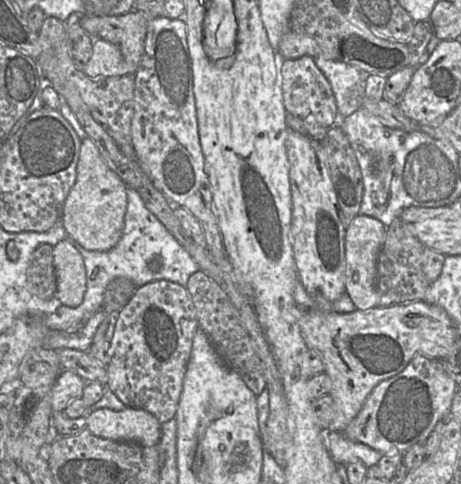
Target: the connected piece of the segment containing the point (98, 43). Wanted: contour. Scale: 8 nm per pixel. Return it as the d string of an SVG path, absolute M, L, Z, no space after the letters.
M94 39L93 54L84 68L84 73L91 79L129 75L120 49L104 39Z

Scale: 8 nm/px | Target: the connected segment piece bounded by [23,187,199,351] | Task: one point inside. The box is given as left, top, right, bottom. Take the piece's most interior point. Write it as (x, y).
(144, 239)

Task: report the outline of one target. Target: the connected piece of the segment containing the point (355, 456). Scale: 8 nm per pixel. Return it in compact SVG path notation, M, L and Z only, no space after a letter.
M331 431L325 435L327 448L337 464L361 462L367 468L378 465L383 454L375 449L348 439L343 432Z

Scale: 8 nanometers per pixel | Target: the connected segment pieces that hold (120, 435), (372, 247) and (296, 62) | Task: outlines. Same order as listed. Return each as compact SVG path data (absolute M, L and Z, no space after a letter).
M132 407L121 411L94 410L86 419L86 429L93 435L114 440L156 446L161 437L161 423L151 413Z
M358 214L348 225L345 234L345 288L358 310L379 306L376 290L377 259L385 241L386 227L378 219Z
M305 55L296 59L280 60L281 90L287 113L300 117L313 117L329 129L340 120L329 81L315 64L313 57Z

